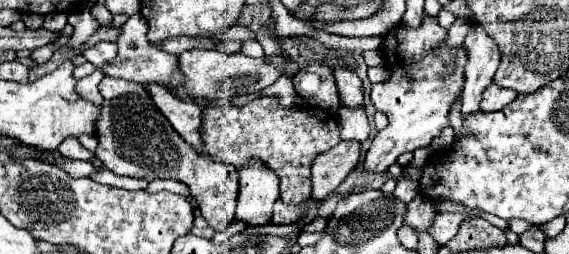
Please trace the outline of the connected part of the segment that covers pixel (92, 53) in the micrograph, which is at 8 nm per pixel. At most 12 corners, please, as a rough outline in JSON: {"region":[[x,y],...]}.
{"region":[[99,42],[81,52],[95,68],[113,62],[115,42]]}

